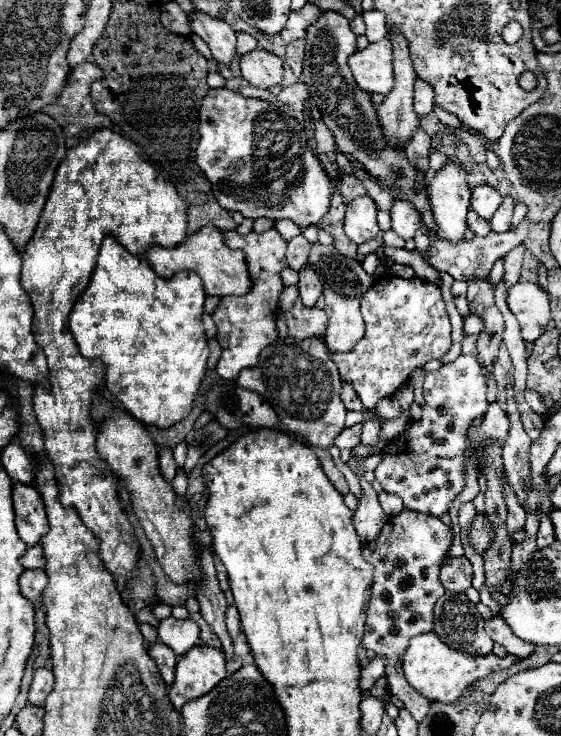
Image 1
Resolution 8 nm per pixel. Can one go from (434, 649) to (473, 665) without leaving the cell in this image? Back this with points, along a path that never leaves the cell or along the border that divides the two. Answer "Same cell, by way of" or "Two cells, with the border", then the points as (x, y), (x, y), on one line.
Same cell, by way of (454, 657)

